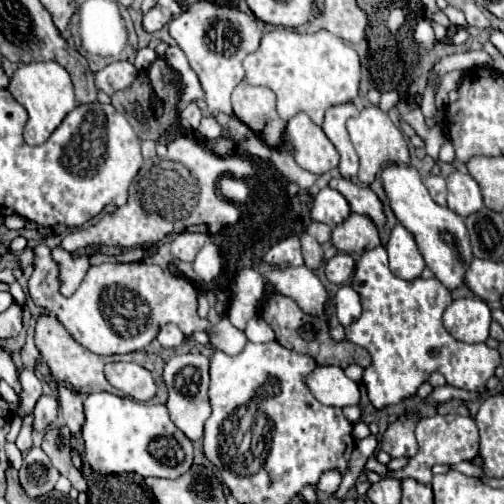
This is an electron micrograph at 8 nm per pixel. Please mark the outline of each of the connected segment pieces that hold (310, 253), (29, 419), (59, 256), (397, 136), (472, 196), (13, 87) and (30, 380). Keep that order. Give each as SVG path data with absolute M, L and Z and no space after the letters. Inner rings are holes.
M304 232L300 236L300 244L302 244L302 256L304 256L306 266L310 270L316 270L322 264L322 248L320 248L320 244L308 232Z
M32 412L28 414L26 418L24 418L24 424L22 424L22 430L20 430L18 438L16 438L16 446L18 446L18 448L20 448L22 452L26 452L26 450L30 450L30 448L32 448L33 420L34 420L34 414Z
M56 246L52 250L52 256L60 264L60 268L62 268L62 284L64 286L60 288L60 292L64 296L70 296L78 288L78 284L82 282L86 270L90 268L90 256L86 256L86 254L74 256L72 252L66 252L60 246Z
M366 106L360 110L360 114L356 118L350 118L348 132L350 132L350 140L354 144L354 150L360 158L358 180L362 184L370 184L388 162L394 162L394 164L408 164L410 162L408 144L406 144L402 132L392 124L392 120L386 116L386 112L382 112L378 106Z
M456 170L446 178L446 182L448 182L448 208L452 212L466 218L484 206L480 186L470 174Z
M56 62L22 64L20 68L14 70L14 76L10 80L8 90L28 110L30 118L28 118L26 128L24 128L24 140L30 146L46 142L48 136L60 126L64 116L78 106L76 98L74 98L70 74L60 64L56 64Z
M22 370L20 384L22 384L22 396L20 396L20 404L18 404L16 412L20 416L26 416L28 412L34 410L34 404L42 396L42 382L38 380L38 376L32 370Z

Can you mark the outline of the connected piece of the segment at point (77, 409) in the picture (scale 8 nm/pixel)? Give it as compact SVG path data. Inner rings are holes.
M58 386L58 404L60 404L60 412L64 416L64 422L66 426L70 428L72 434L80 432L82 428L82 420L84 420L84 412L82 412L82 400L84 396L70 390L70 388L64 388L64 386Z

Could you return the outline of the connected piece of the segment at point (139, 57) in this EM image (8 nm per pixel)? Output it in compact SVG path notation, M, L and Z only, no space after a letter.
M142 48L142 50L136 52L134 66L136 66L140 72L144 72L144 70L154 62L154 60L156 60L156 52L154 52L152 48Z

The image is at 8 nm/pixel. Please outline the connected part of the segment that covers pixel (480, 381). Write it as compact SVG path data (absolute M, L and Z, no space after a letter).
M378 246L374 250L368 250L360 256L356 264L356 274L352 278L352 288L358 292L362 300L362 316L354 320L346 328L346 340L366 348L372 356L372 364L364 370L364 386L368 392L368 398L376 410L382 410L386 406L398 404L402 398L414 396L420 384L428 380L432 372L440 372L450 386L464 388L470 392L484 392L486 380L494 376L494 370L500 366L500 354L494 348L488 348L486 344L466 344L452 338L444 324L442 324L442 312L452 302L452 294L446 286L440 284L438 278L416 278L416 280L400 280L396 278L388 268L388 256L384 246Z

